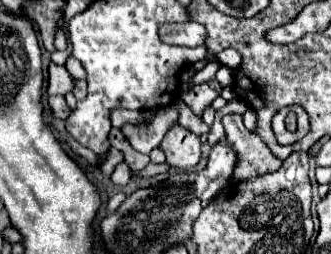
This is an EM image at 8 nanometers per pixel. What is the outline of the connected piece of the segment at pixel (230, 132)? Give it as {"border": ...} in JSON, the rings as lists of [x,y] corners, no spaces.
{"border":[[[225,115],[223,127],[225,139],[229,141],[229,145],[233,145],[233,149],[237,149],[239,155],[235,165],[235,179],[253,181],[253,177],[273,173],[281,167],[281,161],[273,157],[261,137],[245,129],[243,115]]]}

